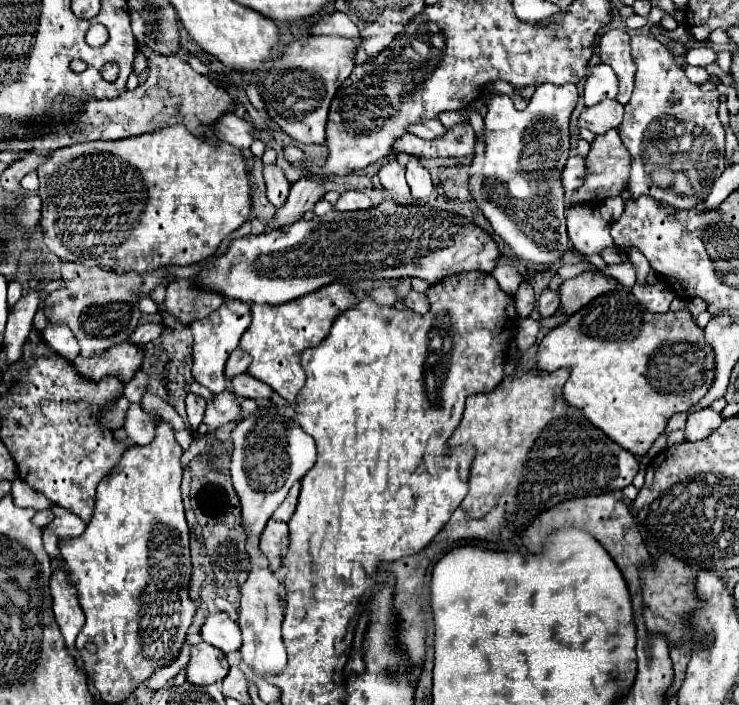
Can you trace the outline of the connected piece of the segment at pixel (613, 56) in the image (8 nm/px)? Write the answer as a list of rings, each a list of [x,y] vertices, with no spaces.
[[[622,29],[608,31],[600,39],[600,59],[602,63],[608,63],[616,71],[620,81],[618,103],[626,105],[634,89],[634,73],[636,73],[636,65],[630,53],[630,35]]]

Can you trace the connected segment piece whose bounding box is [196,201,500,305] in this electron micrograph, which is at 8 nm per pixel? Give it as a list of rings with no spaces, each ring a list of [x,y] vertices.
[[[382,201],[366,211],[330,211],[312,221],[296,221],[282,229],[272,229],[262,235],[248,235],[232,241],[230,249],[210,259],[210,265],[200,273],[196,283],[200,287],[210,287],[220,291],[228,299],[282,305],[292,299],[304,297],[318,291],[330,283],[352,283],[358,279],[394,279],[394,277],[418,277],[428,283],[436,283],[448,275],[466,271],[494,271],[500,249],[496,241],[478,225],[470,223],[466,217],[434,209],[400,205],[396,201]]]

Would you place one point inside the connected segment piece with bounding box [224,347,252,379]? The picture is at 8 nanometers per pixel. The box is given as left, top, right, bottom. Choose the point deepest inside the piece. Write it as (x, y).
(238, 362)

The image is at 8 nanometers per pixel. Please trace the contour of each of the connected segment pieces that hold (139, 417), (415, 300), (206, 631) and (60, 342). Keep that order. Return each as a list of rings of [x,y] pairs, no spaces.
[[[132,403],[126,413],[126,421],[124,421],[124,429],[126,429],[128,437],[136,445],[148,445],[156,437],[154,427],[156,427],[154,417],[150,413],[146,413],[140,405]]]
[[[410,291],[406,297],[404,297],[404,305],[414,311],[414,313],[426,313],[428,311],[428,299],[424,293],[416,293],[416,291]]]
[[[216,613],[208,617],[200,629],[206,643],[222,649],[224,653],[240,649],[240,627],[226,613]]]
[[[46,323],[42,337],[50,349],[54,349],[68,361],[74,361],[76,355],[80,353],[80,345],[66,323]]]

